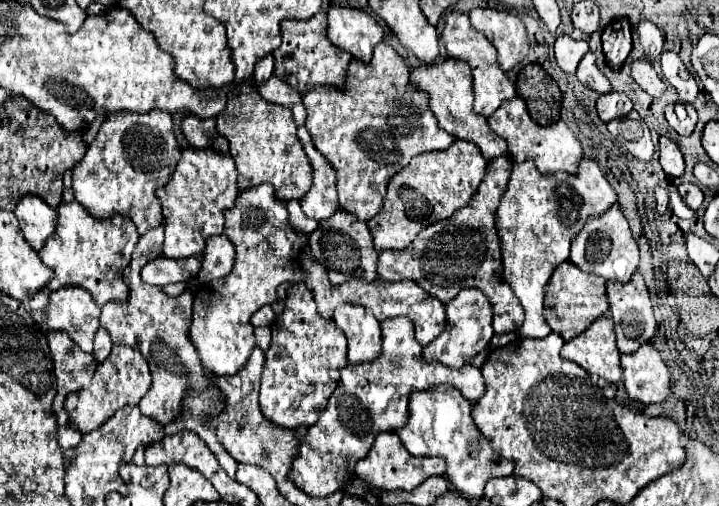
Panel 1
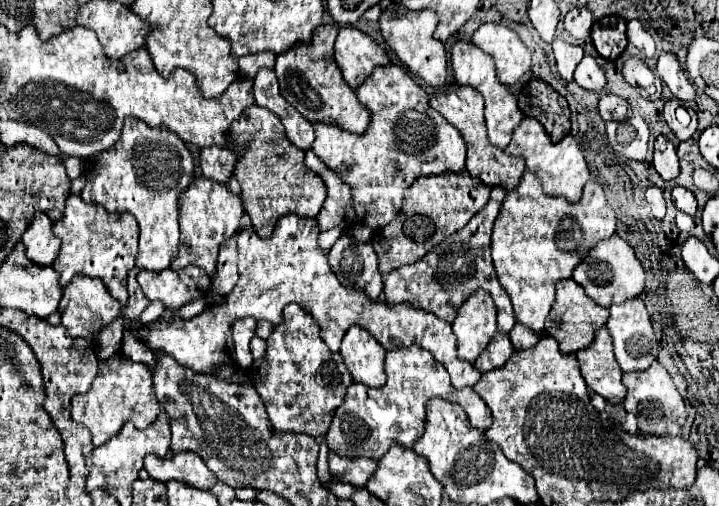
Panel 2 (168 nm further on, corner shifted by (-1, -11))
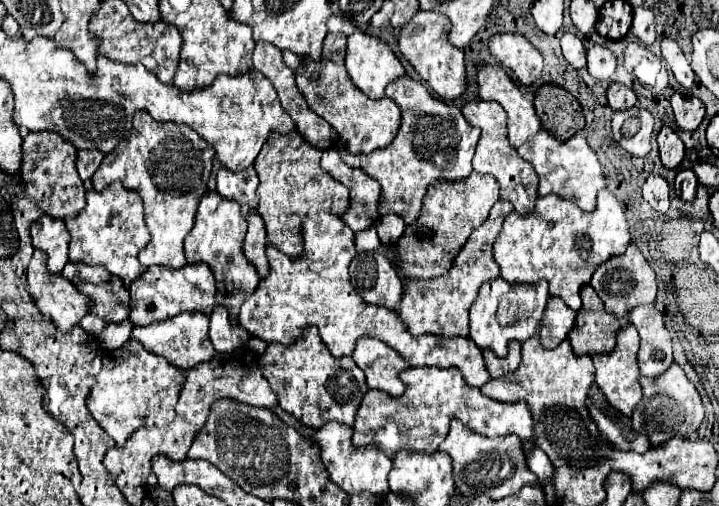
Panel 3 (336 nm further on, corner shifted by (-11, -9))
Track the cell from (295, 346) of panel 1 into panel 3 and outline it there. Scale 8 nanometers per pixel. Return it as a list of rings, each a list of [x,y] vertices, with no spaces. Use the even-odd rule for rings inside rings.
[[[307,328],[303,340],[289,348],[283,344],[269,344],[259,358],[259,368],[263,378],[279,396],[279,402],[283,402],[285,410],[295,410],[293,416],[311,428],[319,428],[329,420],[353,426],[359,404],[369,390],[365,384],[365,374],[353,358],[331,356],[327,346],[321,342],[317,328]]]

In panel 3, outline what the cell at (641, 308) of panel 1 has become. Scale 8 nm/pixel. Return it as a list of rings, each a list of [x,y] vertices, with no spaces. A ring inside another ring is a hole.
[[[637,306],[629,312],[631,324],[637,328],[641,348],[637,354],[643,376],[655,378],[673,364],[671,336],[663,324],[663,316],[655,306]]]

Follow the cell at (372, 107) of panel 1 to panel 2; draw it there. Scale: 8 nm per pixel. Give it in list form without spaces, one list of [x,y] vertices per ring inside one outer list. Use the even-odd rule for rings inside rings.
[[[377,66],[355,94],[371,114],[367,132],[357,136],[333,124],[313,122],[315,142],[311,150],[351,186],[357,222],[377,232],[393,220],[403,204],[403,190],[415,178],[463,170],[467,148],[461,134],[429,106],[427,92],[403,66]]]

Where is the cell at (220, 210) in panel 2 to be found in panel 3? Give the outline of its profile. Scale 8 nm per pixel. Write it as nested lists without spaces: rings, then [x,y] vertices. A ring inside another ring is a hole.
[[[207,192],[199,204],[195,226],[191,234],[185,238],[185,256],[187,262],[205,262],[217,280],[217,294],[223,300],[217,300],[217,304],[225,306],[229,312],[229,322],[237,326],[239,318],[239,300],[243,300],[243,294],[251,294],[261,278],[251,266],[251,262],[243,254],[243,238],[247,232],[247,222],[245,216],[241,214],[241,206],[233,200],[221,198],[217,192]]]

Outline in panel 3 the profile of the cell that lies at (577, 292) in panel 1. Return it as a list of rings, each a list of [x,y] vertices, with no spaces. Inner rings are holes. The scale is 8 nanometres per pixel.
[[[591,286],[581,288],[581,298],[583,306],[569,332],[571,348],[577,356],[609,354],[615,348],[615,336],[621,330],[621,324],[615,316],[605,312],[603,302]]]

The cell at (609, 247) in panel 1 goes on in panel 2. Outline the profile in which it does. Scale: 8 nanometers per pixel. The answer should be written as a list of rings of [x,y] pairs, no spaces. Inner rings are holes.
[[[613,234],[609,240],[601,240],[595,244],[595,248],[591,248],[589,256],[573,270],[573,280],[585,288],[587,296],[593,298],[593,302],[607,308],[611,304],[619,304],[633,296],[639,296],[645,284],[645,272],[633,252],[633,246],[619,234]]]

